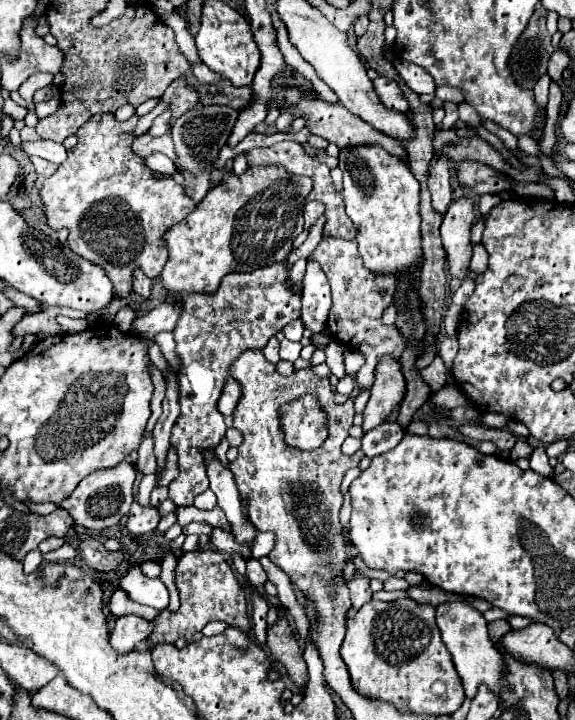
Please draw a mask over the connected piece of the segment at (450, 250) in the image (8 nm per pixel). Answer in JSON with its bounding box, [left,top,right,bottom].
[442,196,476,278]

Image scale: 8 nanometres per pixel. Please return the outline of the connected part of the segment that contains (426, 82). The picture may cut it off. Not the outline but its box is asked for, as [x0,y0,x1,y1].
[392,58,436,94]

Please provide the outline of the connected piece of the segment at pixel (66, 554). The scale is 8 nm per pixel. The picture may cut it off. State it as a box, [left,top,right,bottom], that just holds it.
[44,542,76,562]

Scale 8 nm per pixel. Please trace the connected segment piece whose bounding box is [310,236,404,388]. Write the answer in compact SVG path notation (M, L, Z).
M326 236L316 246L310 258L322 264L328 282L332 282L332 310L328 316L328 330L334 340L342 342L350 350L358 350L364 354L366 362L360 372L356 372L356 384L360 388L370 388L376 362L386 354L400 358L404 350L404 340L400 338L400 332L394 326L382 324L382 312L392 304L396 278L390 274L376 274L366 270L358 254L356 240L340 240Z

